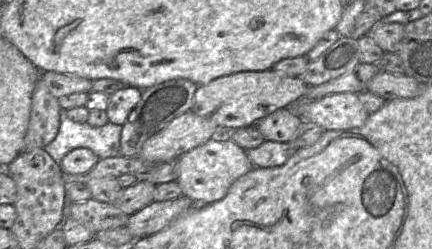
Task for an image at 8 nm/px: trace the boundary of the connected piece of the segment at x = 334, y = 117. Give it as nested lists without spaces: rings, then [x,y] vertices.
[[[352,92],[332,93],[311,101],[302,97],[287,108],[304,121],[313,122],[324,130],[359,128],[370,115],[358,94]]]

